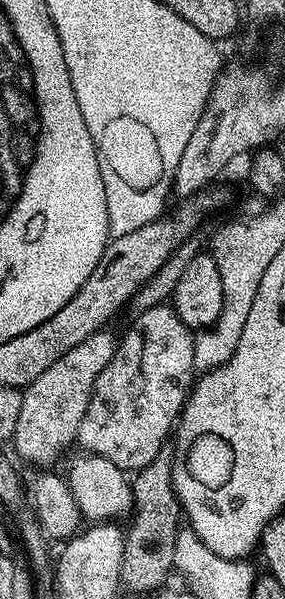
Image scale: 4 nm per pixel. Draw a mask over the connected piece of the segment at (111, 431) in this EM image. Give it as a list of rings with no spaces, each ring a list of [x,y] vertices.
[[[170,304],[155,305],[136,317],[135,326],[121,337],[111,361],[92,387],[88,409],[81,419],[77,436],[78,444],[83,444],[88,454],[104,457],[124,471],[138,471],[160,460],[159,452],[167,436],[170,433],[172,436],[173,426],[193,385],[191,372],[197,366],[192,330],[176,315]]]

